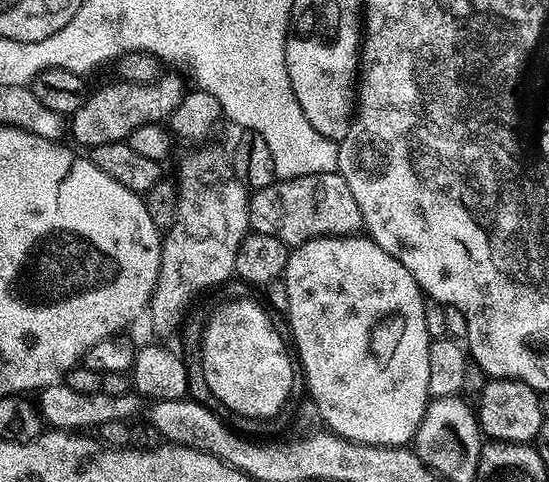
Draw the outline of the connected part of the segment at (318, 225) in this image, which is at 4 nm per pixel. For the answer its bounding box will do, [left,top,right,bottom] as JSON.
[248,171,363,248]

